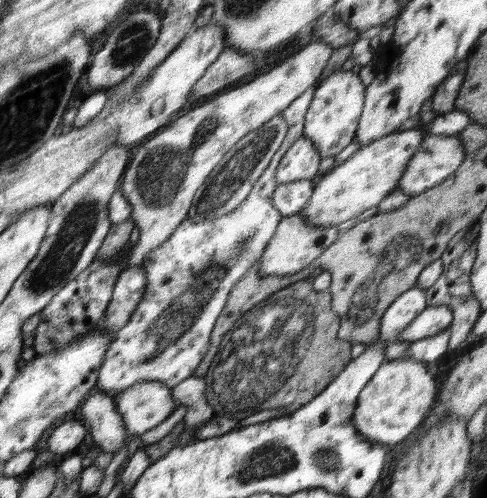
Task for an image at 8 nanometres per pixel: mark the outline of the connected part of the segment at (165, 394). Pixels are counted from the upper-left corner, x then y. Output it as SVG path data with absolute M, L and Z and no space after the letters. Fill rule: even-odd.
M158 381L140 382L112 396L130 436L140 436L162 424L178 407L171 388Z

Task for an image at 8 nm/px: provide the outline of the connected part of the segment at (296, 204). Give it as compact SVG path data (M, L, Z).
M313 179L280 184L272 197L276 210L283 218L299 214L312 196L314 188Z

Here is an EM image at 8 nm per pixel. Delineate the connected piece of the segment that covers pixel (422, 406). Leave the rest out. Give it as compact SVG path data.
M402 356L394 360L386 360L358 395L354 414L356 431L374 442L379 442L382 446L389 446L389 448L396 446L398 442L402 443L408 434L412 434L420 426L420 422L426 418L428 408L434 404L434 398L436 398L434 377L435 372L433 376L430 376L426 364L418 362L415 358Z

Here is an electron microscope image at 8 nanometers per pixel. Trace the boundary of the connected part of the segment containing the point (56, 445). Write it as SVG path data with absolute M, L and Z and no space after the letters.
M73 417L59 422L49 434L45 446L50 452L66 454L80 446L88 434L88 428L82 424L81 419Z

